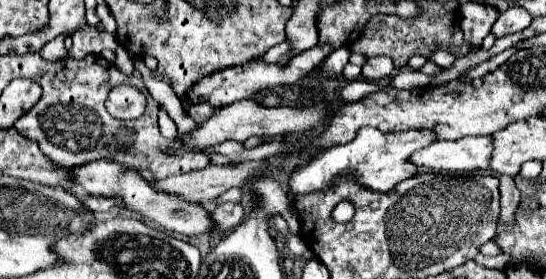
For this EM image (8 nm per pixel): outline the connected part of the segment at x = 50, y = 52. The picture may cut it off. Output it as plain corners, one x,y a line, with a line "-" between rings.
63,34
63,36
57,36
55,40
51,40
47,46
43,46
43,50
39,52
43,58
47,60
61,60
65,58
65,39
68,34

